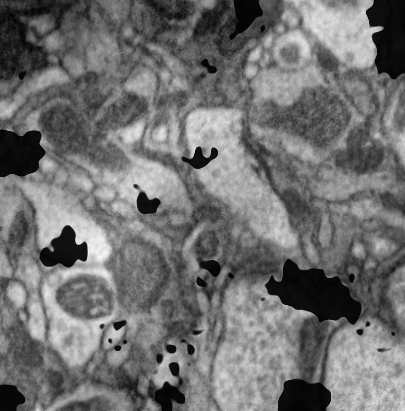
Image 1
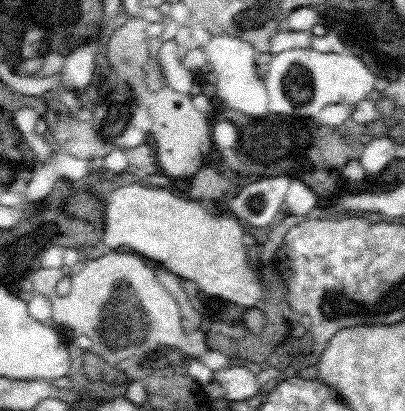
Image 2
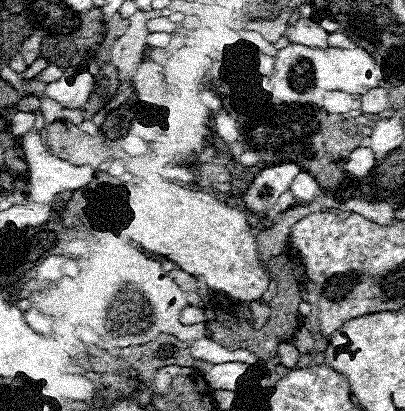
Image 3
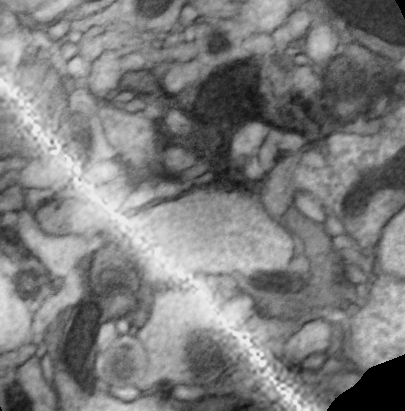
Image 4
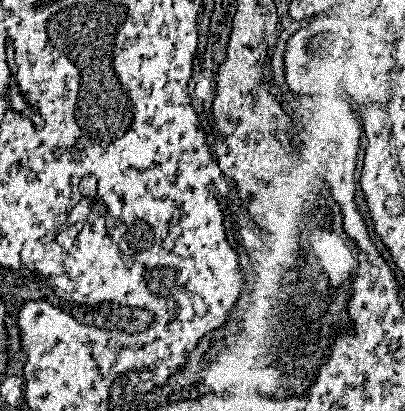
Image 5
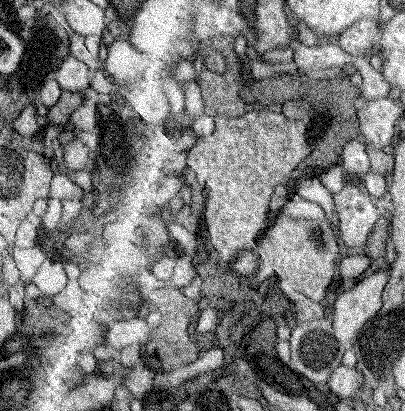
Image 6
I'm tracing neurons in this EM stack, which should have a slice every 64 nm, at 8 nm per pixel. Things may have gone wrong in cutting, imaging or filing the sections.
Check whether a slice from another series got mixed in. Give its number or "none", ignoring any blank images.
5

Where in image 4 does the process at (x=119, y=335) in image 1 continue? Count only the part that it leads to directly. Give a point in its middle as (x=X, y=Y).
(x=261, y=44)

